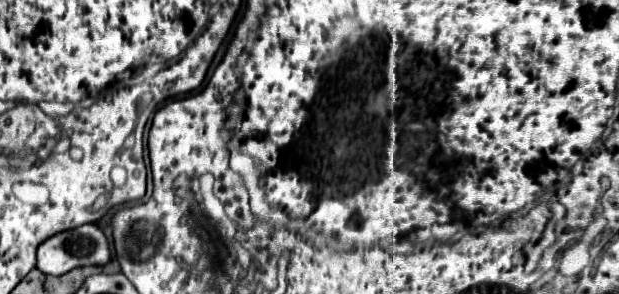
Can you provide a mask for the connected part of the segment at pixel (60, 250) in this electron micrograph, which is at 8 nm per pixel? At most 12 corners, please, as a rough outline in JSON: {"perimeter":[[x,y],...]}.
{"perimeter":[[97,225],[55,233],[37,247],[37,269],[55,277],[105,265],[109,243]]}

